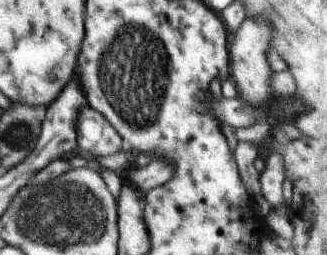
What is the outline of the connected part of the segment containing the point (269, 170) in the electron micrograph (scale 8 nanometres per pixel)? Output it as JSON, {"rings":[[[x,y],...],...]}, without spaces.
{"rings":[[[272,152],[265,164],[266,169],[260,175],[262,196],[272,208],[279,207],[284,202],[282,188],[286,185],[282,156],[278,152]]]}

